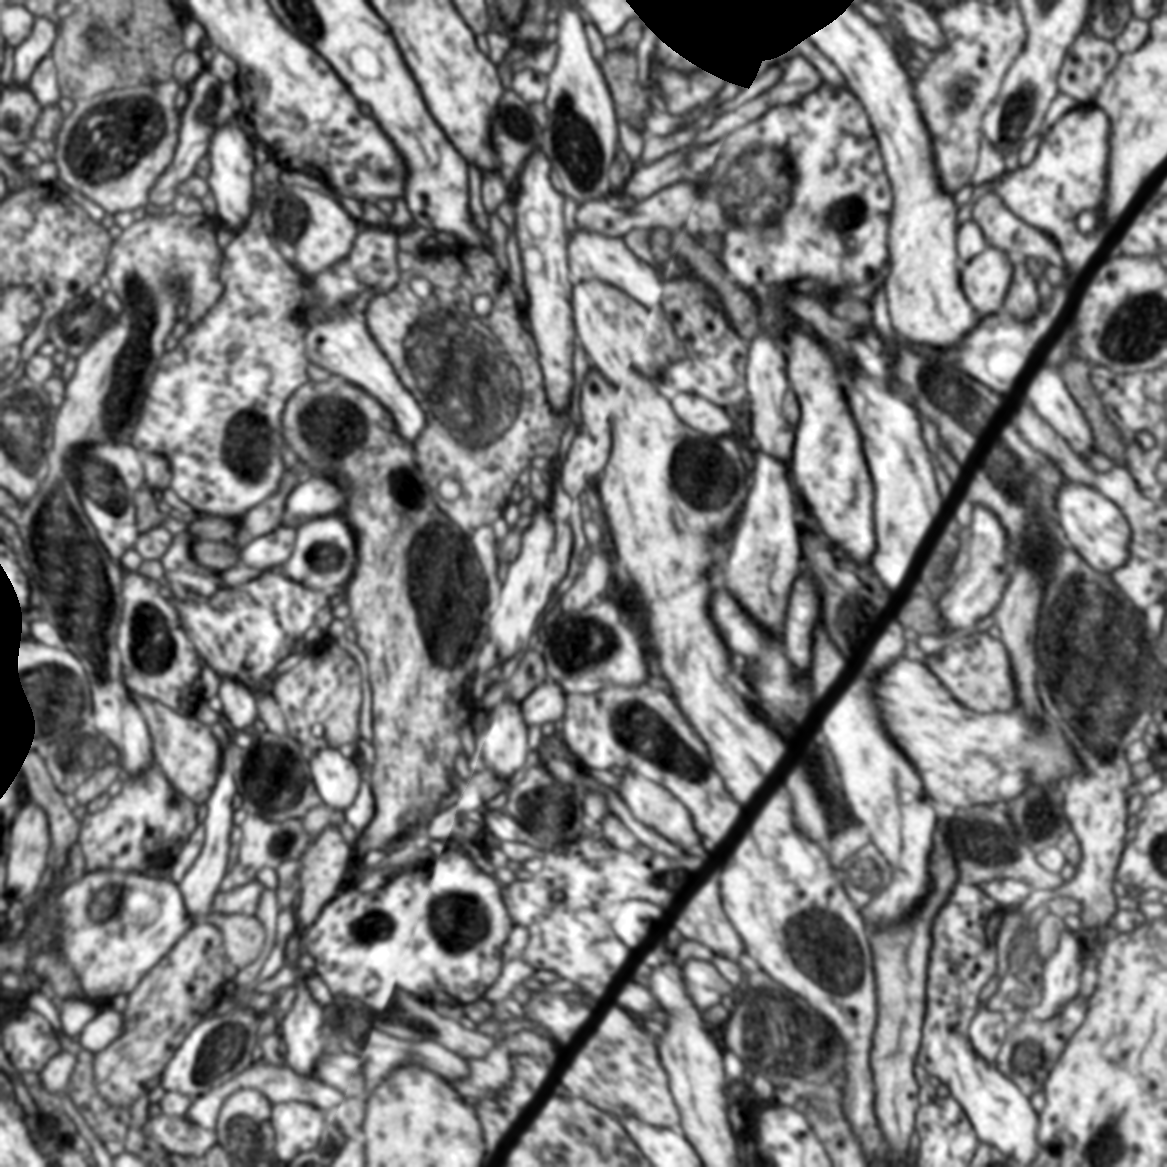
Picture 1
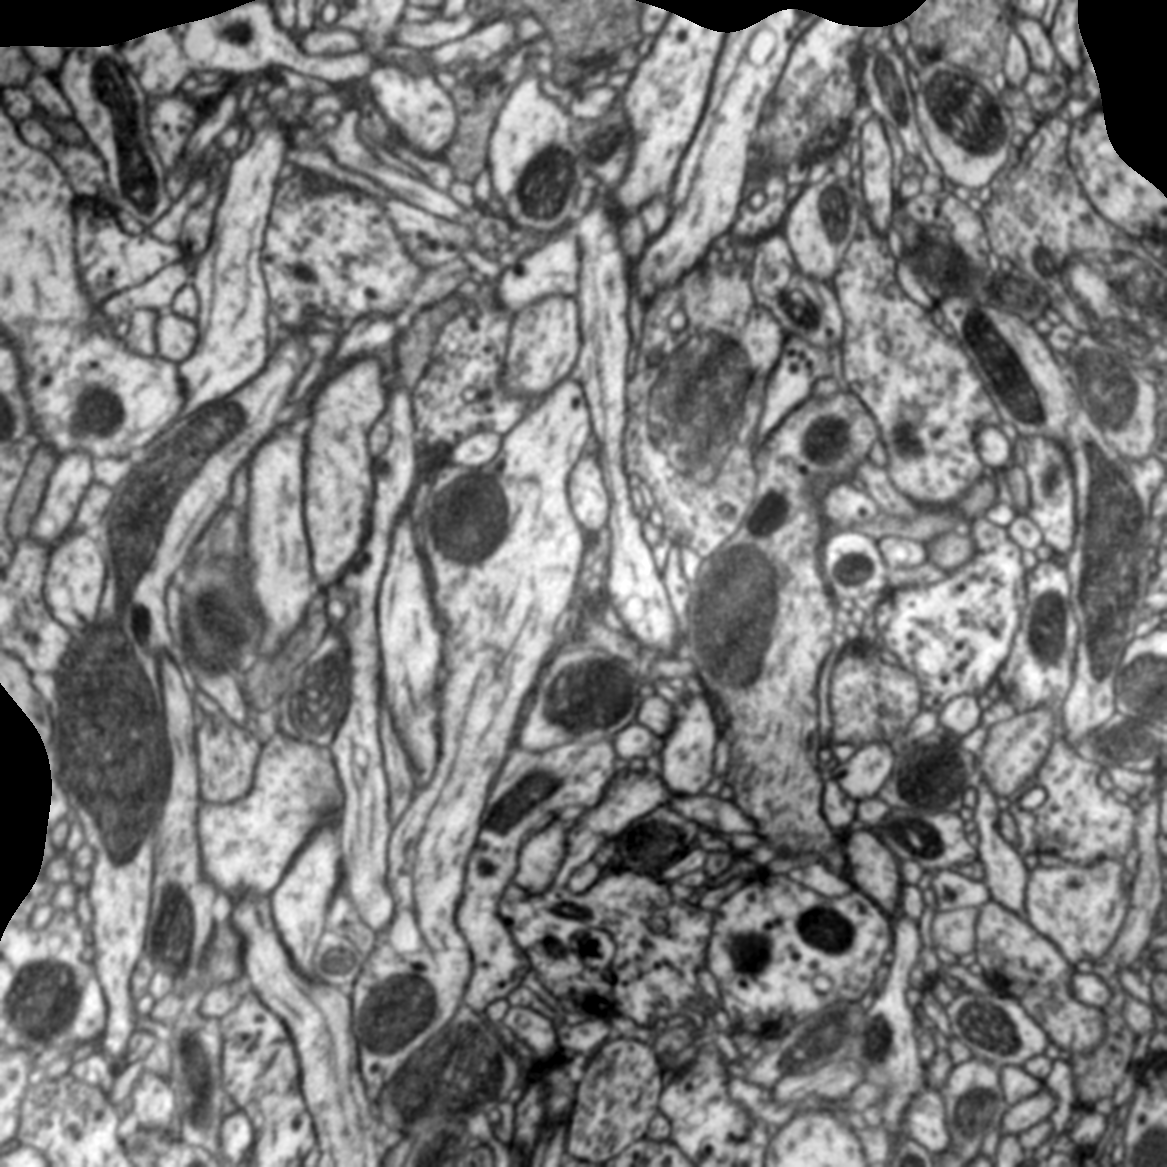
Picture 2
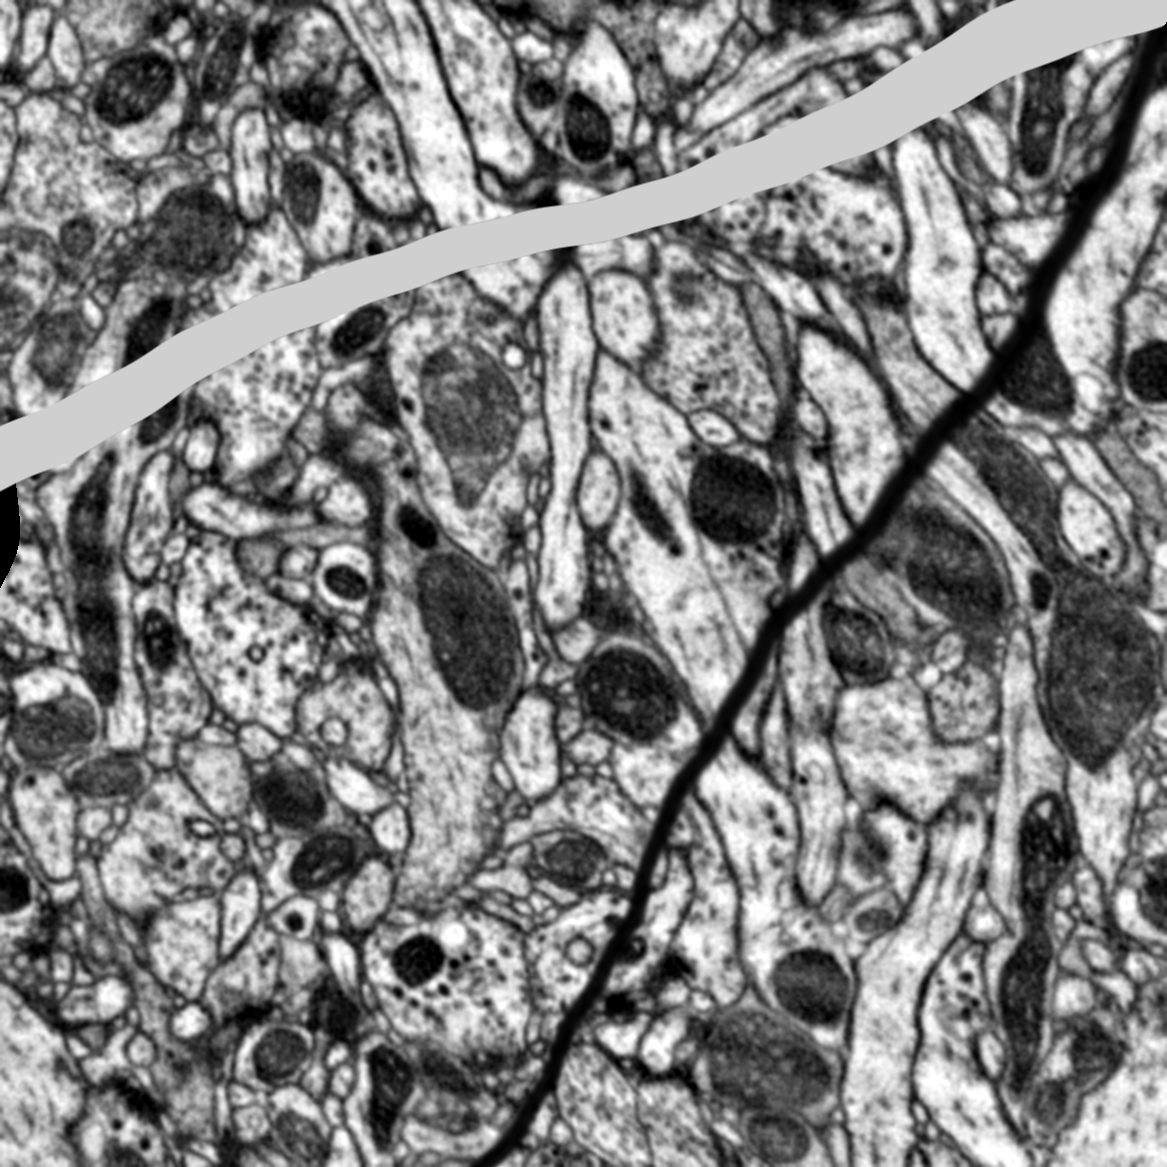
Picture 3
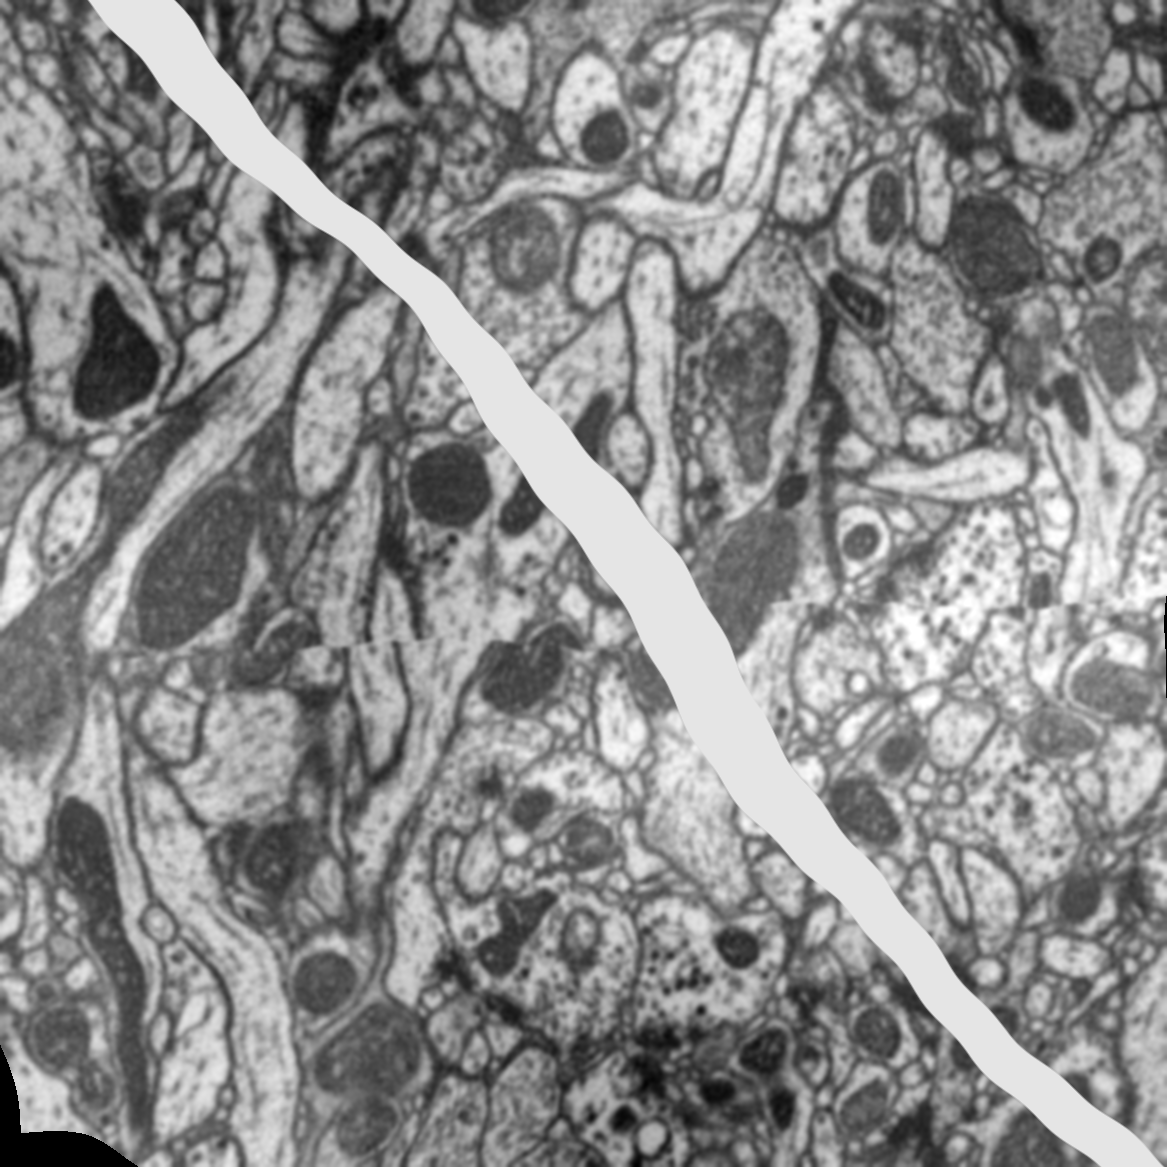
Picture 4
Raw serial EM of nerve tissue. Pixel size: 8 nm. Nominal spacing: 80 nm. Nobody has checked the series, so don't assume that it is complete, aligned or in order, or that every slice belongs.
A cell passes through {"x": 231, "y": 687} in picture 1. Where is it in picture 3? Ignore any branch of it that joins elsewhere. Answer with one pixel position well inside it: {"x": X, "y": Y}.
{"x": 259, "y": 744}

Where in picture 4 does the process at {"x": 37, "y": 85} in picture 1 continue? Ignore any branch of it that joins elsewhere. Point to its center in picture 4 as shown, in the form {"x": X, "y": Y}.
{"x": 1109, "y": 88}

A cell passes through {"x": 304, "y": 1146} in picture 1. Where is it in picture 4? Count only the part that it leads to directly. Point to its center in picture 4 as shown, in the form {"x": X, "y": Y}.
{"x": 827, "y": 1149}

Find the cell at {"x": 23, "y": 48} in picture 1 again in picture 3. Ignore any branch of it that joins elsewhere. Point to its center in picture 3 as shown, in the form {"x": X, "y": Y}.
{"x": 36, "y": 25}

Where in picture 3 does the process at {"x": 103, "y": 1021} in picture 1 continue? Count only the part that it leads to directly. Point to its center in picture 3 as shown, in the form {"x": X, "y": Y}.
{"x": 188, "y": 1023}

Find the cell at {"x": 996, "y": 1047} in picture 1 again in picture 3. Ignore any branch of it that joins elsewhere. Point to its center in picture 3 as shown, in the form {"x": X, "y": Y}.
{"x": 992, "y": 1054}

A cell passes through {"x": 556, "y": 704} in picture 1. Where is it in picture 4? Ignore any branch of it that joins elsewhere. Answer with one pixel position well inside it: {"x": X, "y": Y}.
{"x": 563, "y": 722}

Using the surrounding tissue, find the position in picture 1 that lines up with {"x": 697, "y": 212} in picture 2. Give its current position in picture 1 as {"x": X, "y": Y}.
{"x": 454, "y": 209}

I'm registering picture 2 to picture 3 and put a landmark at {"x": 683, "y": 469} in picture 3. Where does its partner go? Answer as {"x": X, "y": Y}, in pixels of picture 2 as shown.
{"x": 507, "y": 487}

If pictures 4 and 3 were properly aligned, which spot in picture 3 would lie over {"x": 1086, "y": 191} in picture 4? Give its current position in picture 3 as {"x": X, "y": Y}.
{"x": 95, "y": 176}

